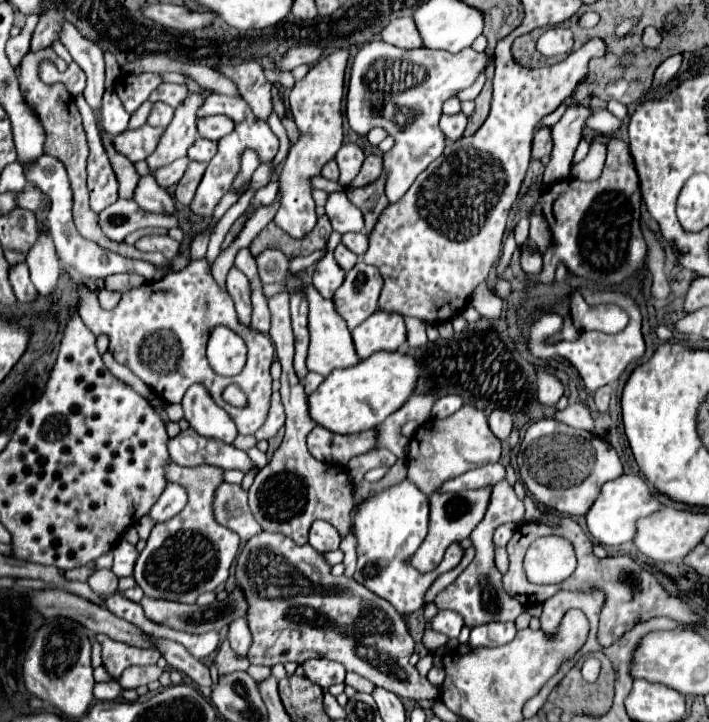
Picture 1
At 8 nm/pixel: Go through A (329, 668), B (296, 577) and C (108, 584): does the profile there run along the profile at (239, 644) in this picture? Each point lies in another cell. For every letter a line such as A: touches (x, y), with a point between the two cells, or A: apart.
A: apart
B: touches (250, 636)
C: apart

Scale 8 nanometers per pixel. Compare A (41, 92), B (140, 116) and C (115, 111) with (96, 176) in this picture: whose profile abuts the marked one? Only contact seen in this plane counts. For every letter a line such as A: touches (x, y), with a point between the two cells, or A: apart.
A: touches (87, 156)
B: apart
C: touches (97, 120)

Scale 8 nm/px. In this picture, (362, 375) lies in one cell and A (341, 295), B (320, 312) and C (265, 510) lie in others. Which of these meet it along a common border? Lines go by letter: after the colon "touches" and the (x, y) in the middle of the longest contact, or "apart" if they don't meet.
A: apart
B: touches (342, 367)
C: touches (309, 411)

